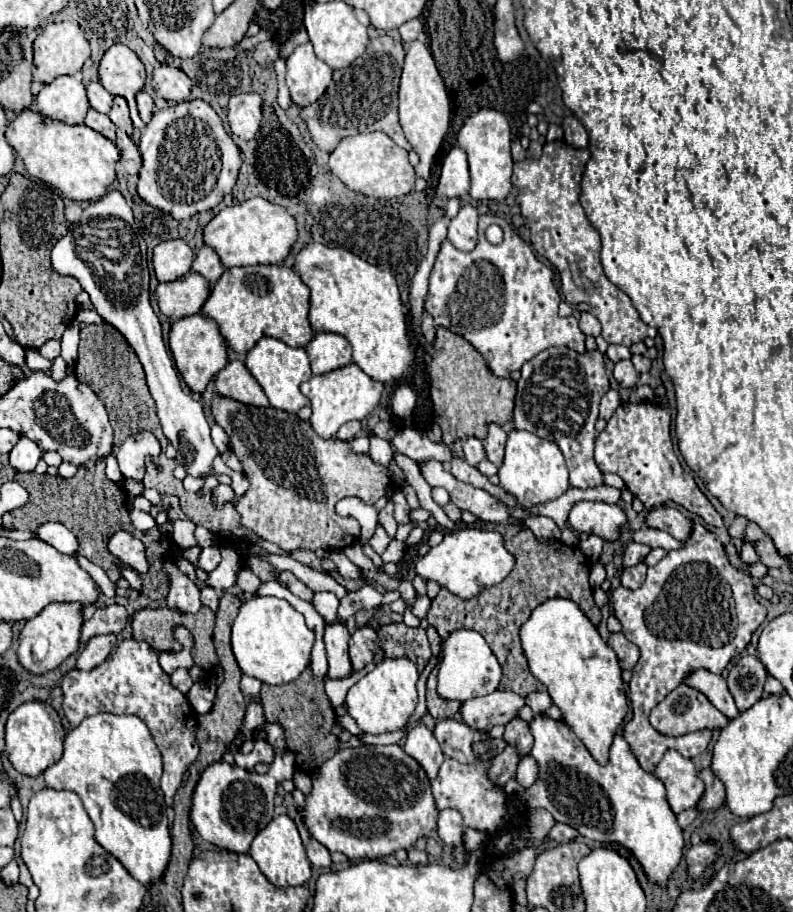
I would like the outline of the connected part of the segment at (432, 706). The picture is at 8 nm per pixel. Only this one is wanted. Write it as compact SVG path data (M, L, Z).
M432 669L430 677L428 677L428 689L426 689L426 705L428 705L428 713L434 719L448 719L454 717L458 711L458 703L456 701L444 701L438 693L436 693L436 669Z

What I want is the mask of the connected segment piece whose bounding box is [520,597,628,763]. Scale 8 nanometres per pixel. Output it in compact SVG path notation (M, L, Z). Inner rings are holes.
M552 597L548 601L540 603L530 613L528 621L522 623L520 641L522 641L522 649L526 655L530 673L548 687L548 693L550 693L554 705L562 711L562 719L582 739L582 743L588 747L592 757L598 763L606 763L612 739L618 733L618 729L626 717L626 711L628 711L622 669L618 665L618 657L616 657L614 649L610 649L608 643L602 641L598 629L590 623L590 619L582 613L582 609L574 601L568 601L564 597Z

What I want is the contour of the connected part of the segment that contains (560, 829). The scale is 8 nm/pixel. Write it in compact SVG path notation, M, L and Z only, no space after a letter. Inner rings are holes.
M556 823L552 829L550 829L550 833L548 833L548 839L552 841L552 843L568 843L568 841L572 841L572 839L576 839L576 829L572 829L570 825L564 825L564 823Z

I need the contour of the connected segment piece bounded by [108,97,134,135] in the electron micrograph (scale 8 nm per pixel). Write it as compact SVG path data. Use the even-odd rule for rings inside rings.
M114 97L114 105L112 105L112 111L108 113L108 117L112 119L112 123L118 129L124 129L128 135L132 135L134 127L132 127L132 121L128 115L128 103L124 97Z

